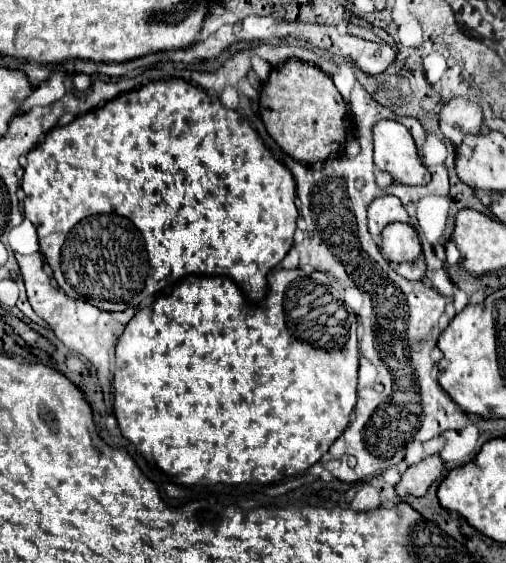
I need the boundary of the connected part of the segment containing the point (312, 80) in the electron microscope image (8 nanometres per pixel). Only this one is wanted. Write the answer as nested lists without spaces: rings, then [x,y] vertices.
[[[295,59],[273,69],[261,91],[259,111],[275,143],[293,159],[309,165],[339,155],[343,143],[347,143],[349,131],[353,129],[347,115],[347,103],[337,91],[333,79],[321,69]]]

